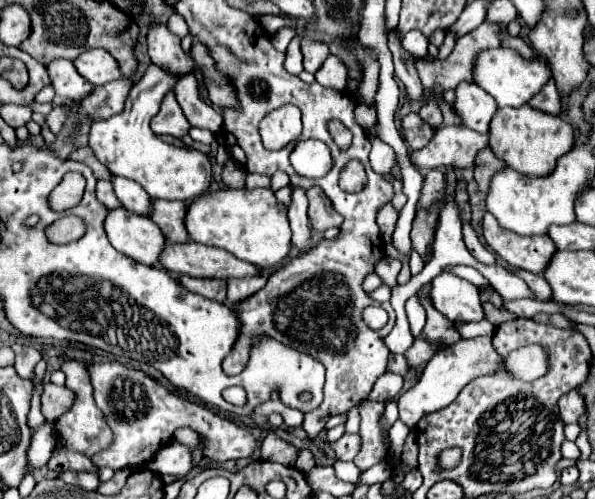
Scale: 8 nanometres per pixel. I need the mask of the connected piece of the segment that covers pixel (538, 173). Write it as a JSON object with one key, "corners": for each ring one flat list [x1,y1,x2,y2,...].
{"corners":[[524,105,520,109,498,109,490,127,490,149,514,171,532,177,546,177,556,169,556,161,572,151,574,147,574,127,552,115]]}

